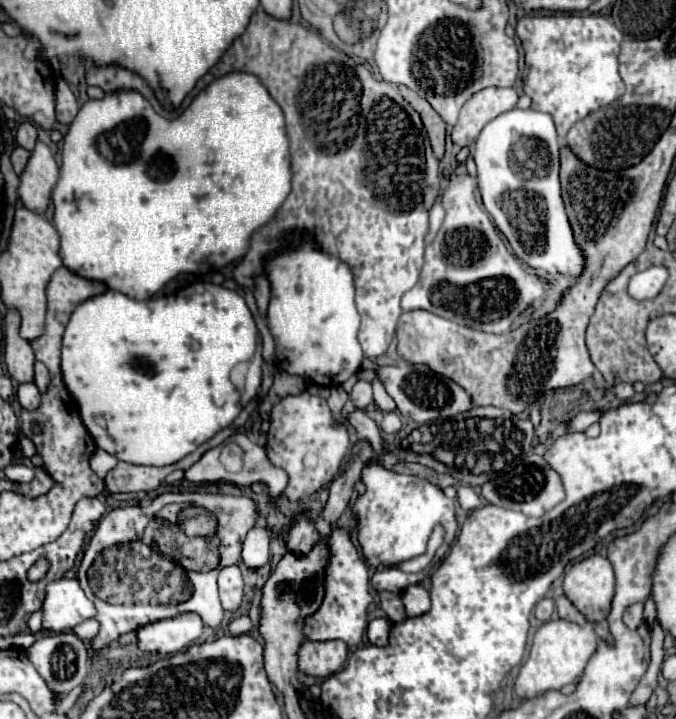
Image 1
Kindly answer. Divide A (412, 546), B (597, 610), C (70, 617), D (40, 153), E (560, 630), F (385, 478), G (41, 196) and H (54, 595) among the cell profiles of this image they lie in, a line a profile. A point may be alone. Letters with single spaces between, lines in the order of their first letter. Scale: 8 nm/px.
A F
B
C H
D G
E

